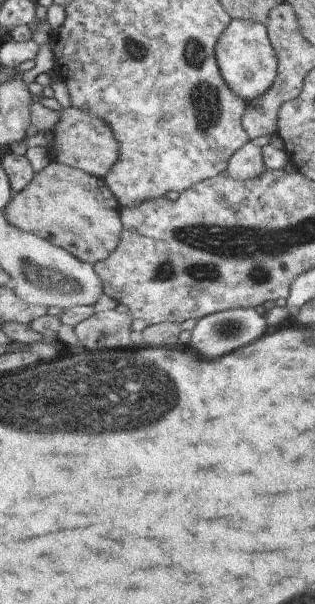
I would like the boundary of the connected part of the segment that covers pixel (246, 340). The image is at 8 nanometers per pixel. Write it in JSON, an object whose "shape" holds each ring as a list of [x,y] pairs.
{"shape":[[[236,308],[216,312],[201,320],[197,321],[195,328],[191,332],[192,345],[198,353],[202,353],[206,359],[218,359],[224,353],[230,353],[234,349],[240,349],[242,345],[250,345],[256,339],[260,339],[262,335],[268,333],[268,321],[266,321],[266,313],[263,315],[258,313],[254,308]]]}

